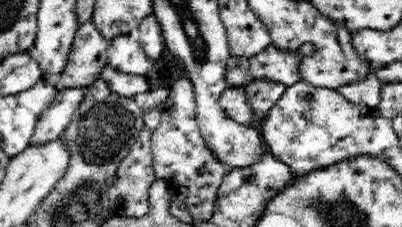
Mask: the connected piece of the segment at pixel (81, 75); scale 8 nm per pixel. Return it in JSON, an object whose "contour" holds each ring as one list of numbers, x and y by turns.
{"contour":[[91,19,81,23,62,73,52,80,55,91,89,87,101,77,105,65,109,63,108,48,108,40,102,39]]}

